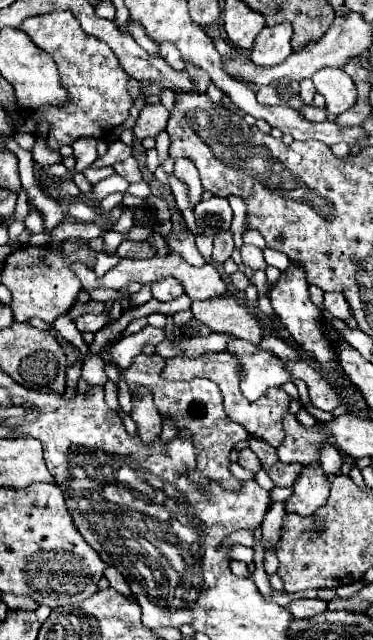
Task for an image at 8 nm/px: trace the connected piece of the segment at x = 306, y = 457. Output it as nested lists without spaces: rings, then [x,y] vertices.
[[[290,411],[284,413],[282,427],[284,427],[284,441],[278,447],[278,459],[284,463],[310,465],[312,461],[318,461],[318,451],[324,441],[334,443],[334,439],[322,435],[316,425],[304,427]]]

